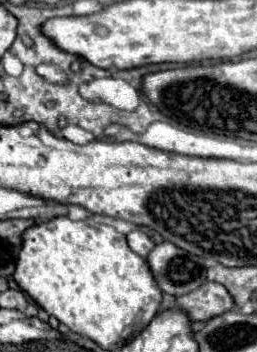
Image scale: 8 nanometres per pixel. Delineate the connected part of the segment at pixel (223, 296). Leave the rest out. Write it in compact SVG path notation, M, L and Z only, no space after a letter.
M204 282L204 286L194 290L192 294L184 294L176 298L176 306L184 310L192 322L198 322L198 320L204 322L226 310L232 310L234 302L228 290L224 290L224 286L216 282Z

